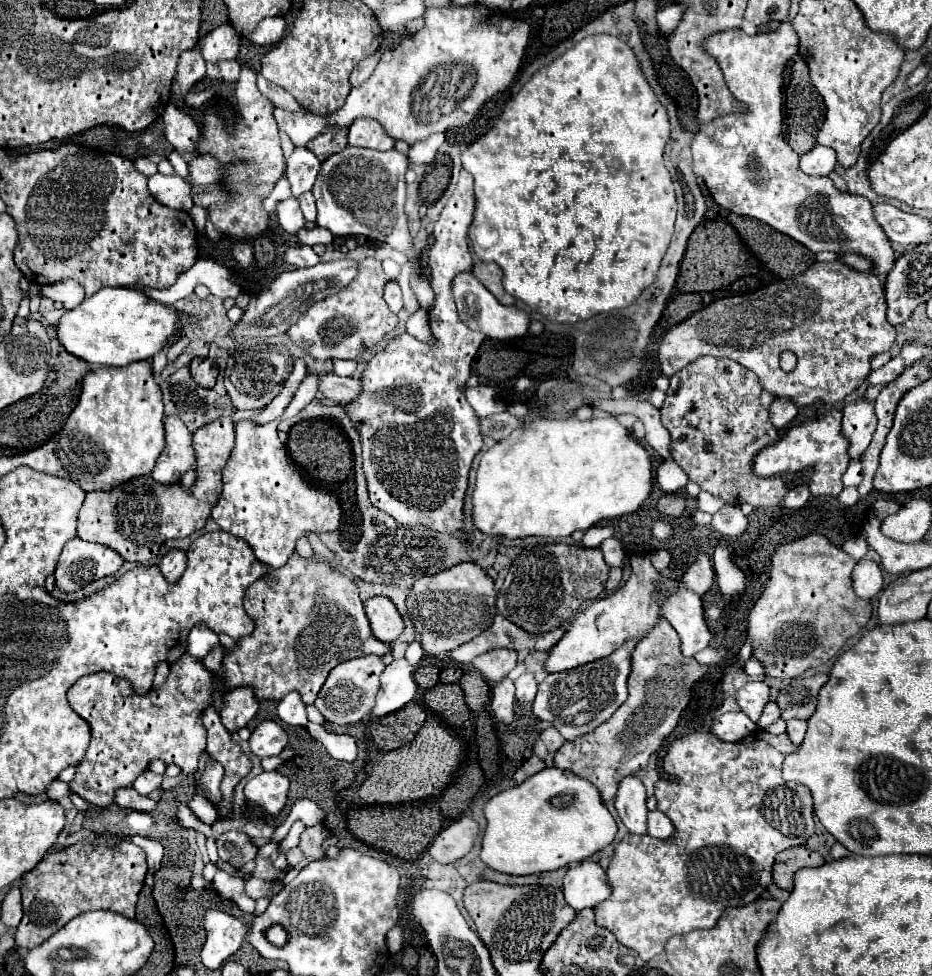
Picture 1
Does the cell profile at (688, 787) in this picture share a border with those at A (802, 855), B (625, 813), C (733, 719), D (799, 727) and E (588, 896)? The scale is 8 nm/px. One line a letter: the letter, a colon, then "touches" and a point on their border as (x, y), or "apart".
A: touches (779, 853)
B: touches (636, 834)
C: touches (733, 741)
D: touches (790, 740)
E: touches (610, 887)

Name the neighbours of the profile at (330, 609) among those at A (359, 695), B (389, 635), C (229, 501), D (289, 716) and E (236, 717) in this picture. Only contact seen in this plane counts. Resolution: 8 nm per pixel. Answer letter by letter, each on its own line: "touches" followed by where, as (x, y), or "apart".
A: touches (341, 663)
B: touches (370, 626)
C: touches (284, 564)
D: touches (298, 693)
E: touches (250, 689)

